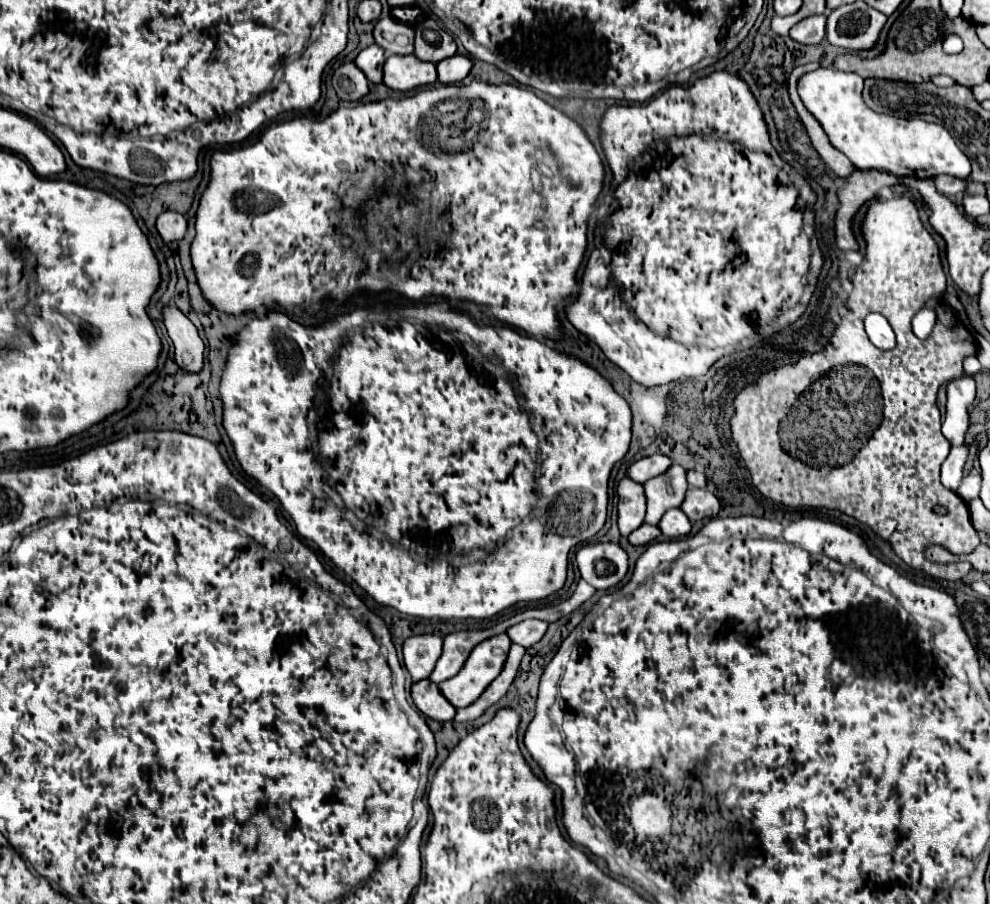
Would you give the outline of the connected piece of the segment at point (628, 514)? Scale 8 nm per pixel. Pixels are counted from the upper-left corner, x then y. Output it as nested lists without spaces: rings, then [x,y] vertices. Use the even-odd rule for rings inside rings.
[[[630,478],[620,480],[618,484],[618,530],[626,538],[632,530],[642,526],[646,514],[646,498],[642,484],[632,482]]]

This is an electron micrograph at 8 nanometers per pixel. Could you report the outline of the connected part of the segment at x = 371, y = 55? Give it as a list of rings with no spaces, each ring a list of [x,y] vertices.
[[[372,44],[368,48],[364,48],[358,56],[356,56],[356,66],[366,74],[366,78],[370,82],[382,82],[382,66],[386,60],[386,52],[378,46]]]

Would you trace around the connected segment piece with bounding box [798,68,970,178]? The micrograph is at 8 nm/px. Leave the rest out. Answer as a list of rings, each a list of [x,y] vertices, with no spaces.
[[[818,68],[798,80],[798,94],[804,106],[822,124],[830,144],[848,156],[858,170],[884,170],[900,178],[934,178],[938,174],[966,178],[970,174],[968,156],[958,148],[944,126],[870,110],[862,100],[862,82],[858,74],[838,72],[834,68]]]

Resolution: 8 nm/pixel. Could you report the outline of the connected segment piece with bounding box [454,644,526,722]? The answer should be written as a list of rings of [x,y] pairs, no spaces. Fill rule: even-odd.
[[[512,644],[510,652],[508,652],[508,660],[506,660],[504,670],[500,672],[500,676],[494,678],[494,682],[490,682],[490,686],[482,692],[482,696],[480,696],[470,708],[460,708],[460,710],[456,712],[456,718],[454,718],[454,720],[456,720],[456,722],[474,720],[474,718],[478,718],[488,706],[496,704],[496,702],[508,692],[508,688],[510,688],[510,684],[512,684],[512,680],[514,680],[514,676],[516,676],[516,672],[518,672],[518,666],[520,666],[520,660],[522,660],[524,652],[526,652],[526,650],[524,650],[522,646]]]

